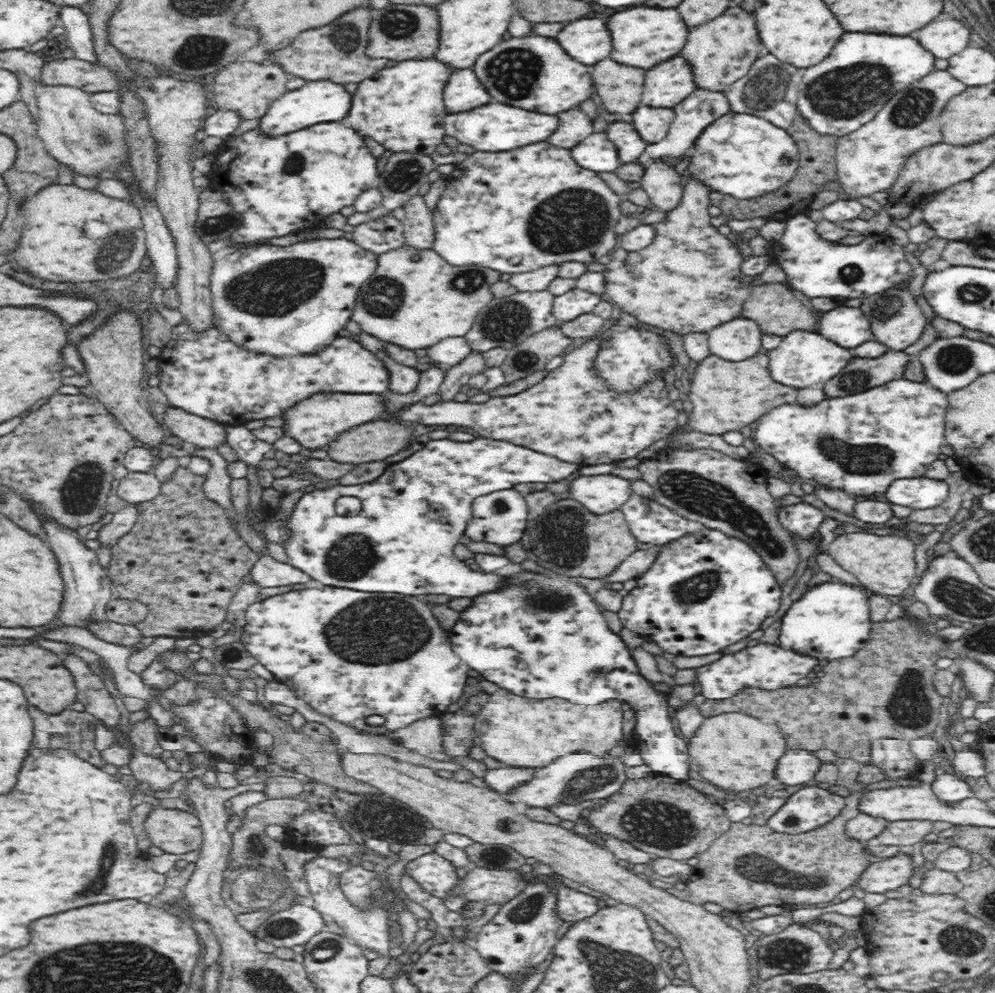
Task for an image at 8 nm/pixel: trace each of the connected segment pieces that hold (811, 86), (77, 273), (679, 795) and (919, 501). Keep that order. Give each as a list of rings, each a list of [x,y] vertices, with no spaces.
[[[846,32],[832,56],[803,69],[797,88],[797,108],[820,134],[850,135],[870,122],[887,101],[908,84],[934,70],[935,57],[910,36]]]
[[[52,183],[24,204],[26,226],[16,262],[38,278],[54,282],[92,282],[128,276],[142,268],[146,253],[140,211],[130,200],[111,198],[95,189]]]
[[[652,773],[643,778],[627,779],[618,792],[608,797],[606,804],[595,806],[594,803],[588,820],[592,830],[629,842],[653,857],[679,861],[706,852],[731,825],[725,808],[712,803],[706,794],[685,781]]]
[[[918,478],[898,479],[886,492],[888,502],[912,509],[926,510],[943,503],[948,496],[948,485],[944,481]]]

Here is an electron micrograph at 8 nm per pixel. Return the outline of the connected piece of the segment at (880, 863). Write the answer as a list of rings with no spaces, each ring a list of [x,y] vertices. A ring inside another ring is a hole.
[[[899,853],[874,861],[858,879],[860,889],[866,890],[866,893],[884,894],[908,885],[915,867],[912,859],[912,855]]]

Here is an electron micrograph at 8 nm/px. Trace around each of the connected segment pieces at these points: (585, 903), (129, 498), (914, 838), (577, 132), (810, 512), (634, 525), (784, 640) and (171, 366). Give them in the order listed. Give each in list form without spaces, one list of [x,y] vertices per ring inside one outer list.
[[[556,880],[558,888],[557,912],[558,918],[565,925],[595,916],[599,910],[599,902],[594,896],[576,892],[568,886],[564,886],[560,880]]]
[[[132,472],[120,479],[114,492],[130,505],[151,501],[160,494],[162,483],[151,472]]]
[[[899,820],[886,822],[884,830],[877,836],[875,843],[886,846],[910,846],[921,842],[932,832],[932,823],[928,820]]]
[[[572,108],[572,112],[564,112],[564,116],[560,116],[560,128],[548,138],[548,142],[560,148],[574,148],[592,133],[594,121],[590,116],[580,108]]]
[[[805,502],[782,506],[777,513],[782,526],[802,538],[808,538],[810,534],[817,532],[825,517],[820,509]]]
[[[632,493],[620,510],[638,542],[666,546],[690,534],[688,519],[662,506],[654,498]]]
[[[824,582],[793,602],[782,619],[777,644],[785,649],[796,648],[796,652],[808,652],[808,656],[816,656],[821,663],[848,658],[867,647],[872,623],[862,592],[852,584]]]
[[[184,319],[171,330],[170,342],[162,348],[159,359],[160,391],[167,397],[167,403],[173,408],[189,414],[214,420],[226,426],[245,425],[248,421],[264,420],[274,416],[286,416],[296,404],[308,400],[318,392],[350,392],[350,394],[378,394],[388,390],[388,369],[368,349],[362,348],[358,341],[350,338],[336,338],[324,352],[312,355],[296,355],[282,360],[272,360],[272,356],[257,354],[237,346],[217,328],[214,322],[206,331],[190,330]]]

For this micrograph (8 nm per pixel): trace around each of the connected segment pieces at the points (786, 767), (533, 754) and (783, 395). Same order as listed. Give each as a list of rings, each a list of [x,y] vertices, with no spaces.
[[[794,747],[780,757],[774,779],[788,786],[806,784],[816,776],[820,766],[821,760],[814,751]]]
[[[500,688],[475,714],[474,728],[487,756],[508,767],[539,769],[568,753],[595,753],[596,756],[608,754],[622,738],[622,716],[624,713],[619,700],[609,700],[598,706],[578,706],[570,704],[568,700],[528,700]]]
[[[756,354],[754,358],[738,364],[720,360],[718,356],[708,356],[696,366],[696,374],[690,384],[690,400],[694,404],[692,416],[688,426],[678,427],[678,432],[696,430],[704,434],[724,434],[726,430],[740,430],[780,404],[796,404],[796,394],[796,388],[776,384],[770,378],[768,358],[764,354]]]

